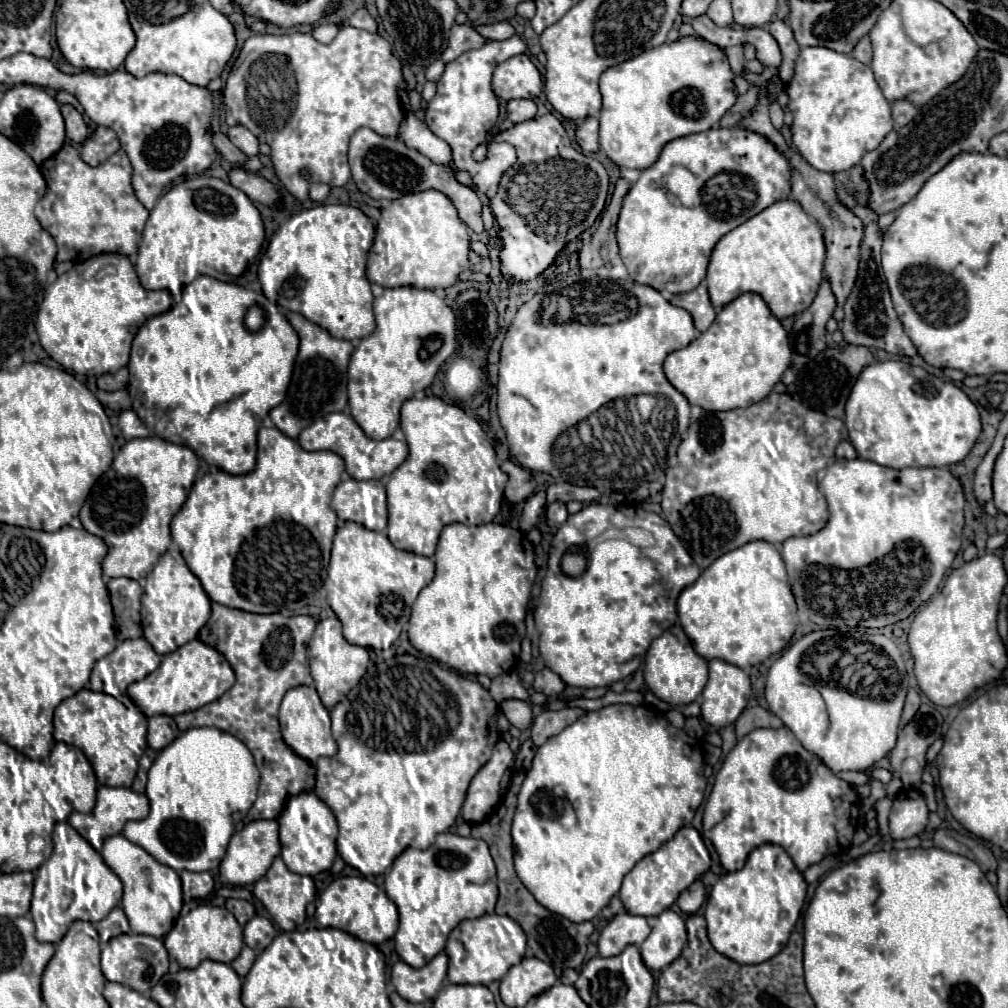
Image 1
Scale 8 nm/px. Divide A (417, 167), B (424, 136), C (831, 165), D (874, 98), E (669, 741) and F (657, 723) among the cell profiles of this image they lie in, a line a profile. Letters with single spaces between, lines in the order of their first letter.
A
B
C D
E F

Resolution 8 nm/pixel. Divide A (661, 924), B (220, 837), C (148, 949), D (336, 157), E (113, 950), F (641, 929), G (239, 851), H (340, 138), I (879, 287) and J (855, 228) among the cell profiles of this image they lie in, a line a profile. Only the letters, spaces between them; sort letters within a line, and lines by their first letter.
A
B
C E
D H
F
G
I
J

